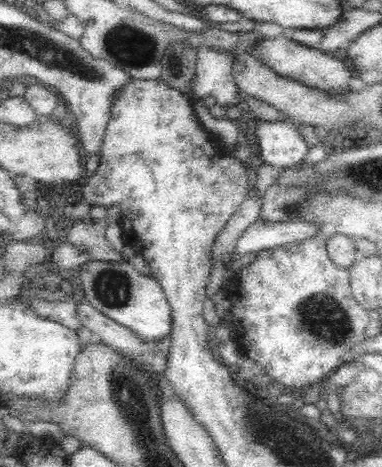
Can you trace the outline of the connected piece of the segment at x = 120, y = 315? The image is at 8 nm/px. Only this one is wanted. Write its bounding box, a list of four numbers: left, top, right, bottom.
[79,260,172,342]

